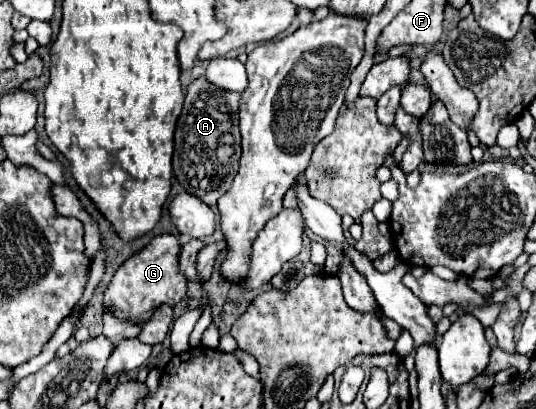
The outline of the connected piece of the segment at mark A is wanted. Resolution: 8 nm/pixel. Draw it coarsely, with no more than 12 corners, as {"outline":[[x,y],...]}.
{"outline":[[187,86],[175,178],[207,206],[239,168],[239,94]]}

